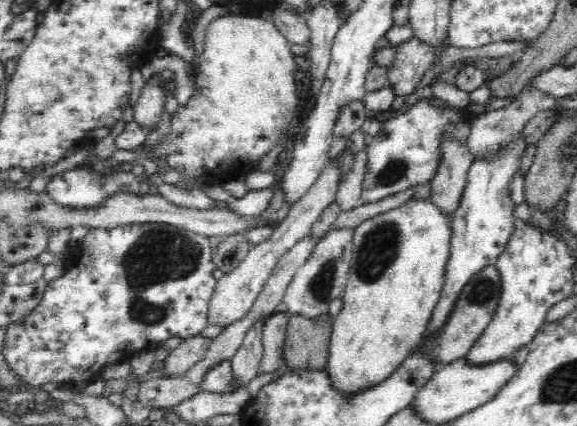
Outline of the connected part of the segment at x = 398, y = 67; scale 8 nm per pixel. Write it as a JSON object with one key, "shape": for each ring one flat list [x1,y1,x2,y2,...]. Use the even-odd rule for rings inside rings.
{"shape":[[415,37,395,48,393,63,387,68,388,83,397,97,409,96,432,65,436,49]]}

